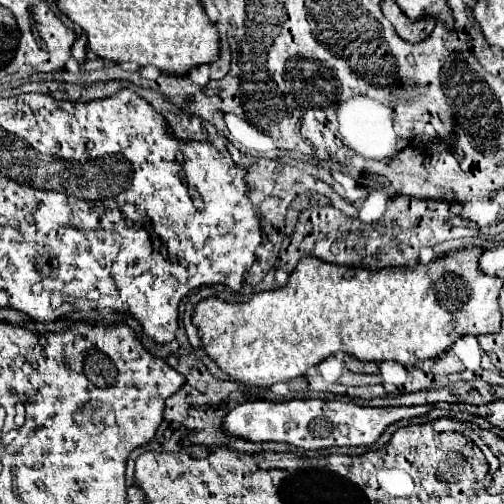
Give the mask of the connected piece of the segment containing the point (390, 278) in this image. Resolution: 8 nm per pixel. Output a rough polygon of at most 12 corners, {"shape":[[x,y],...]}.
{"shape":[[467,247],[379,271],[303,257],[195,305],[203,351],[271,387],[343,351],[415,367],[501,329]]}

